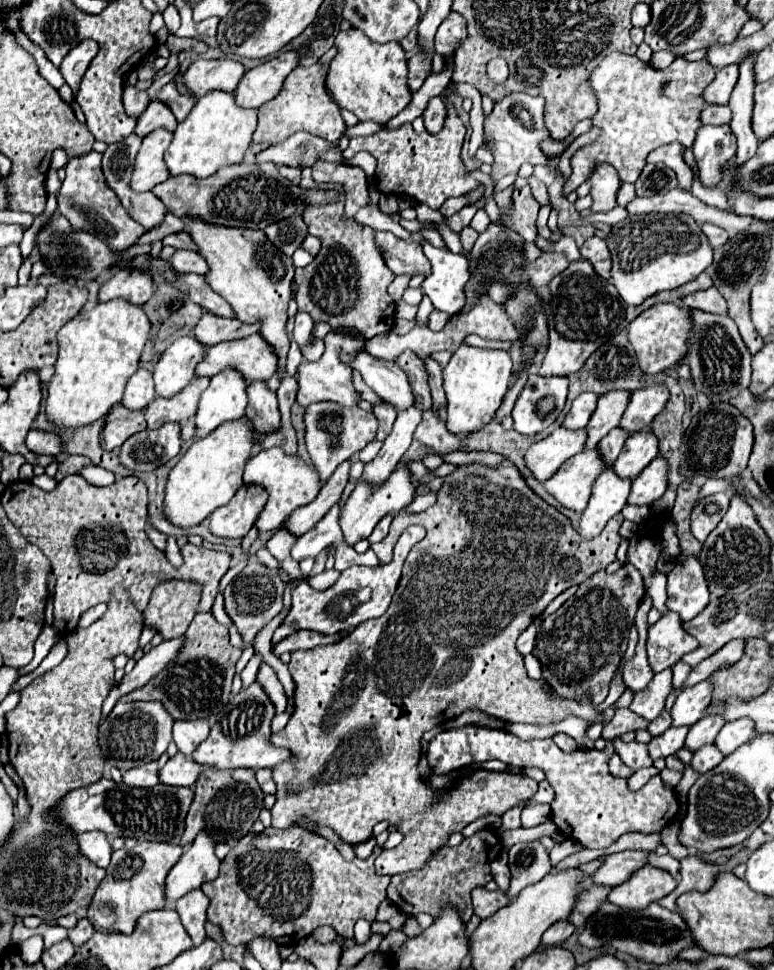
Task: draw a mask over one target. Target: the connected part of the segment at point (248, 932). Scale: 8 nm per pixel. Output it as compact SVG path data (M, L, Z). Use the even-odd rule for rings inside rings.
M290 826L288 830L268 828L268 830L264 830L262 834L254 834L254 832L250 832L248 836L240 838L240 840L232 846L232 850L226 854L226 858L224 858L222 864L220 864L220 874L218 874L218 878L212 880L212 882L204 882L204 886L202 886L204 894L210 898L208 920L214 922L214 924L218 924L218 926L222 928L224 938L226 938L226 942L230 942L230 944L248 944L252 938L258 938L258 936L274 938L274 940L278 940L278 942L284 940L284 938L292 938L292 942L296 942L296 940L308 938L318 926L324 926L324 924L330 924L340 936L344 936L344 938L352 938L352 936L354 936L354 924L356 924L356 920L364 918L364 920L370 920L370 922L372 922L372 920L376 918L378 904L386 898L386 888L388 888L388 884L390 884L390 876L382 876L382 874L376 872L376 868L374 868L374 860L376 860L378 854L380 854L380 848L374 848L374 852L372 852L366 860L362 860L362 858L356 856L356 858L352 858L352 860L348 862L348 860L344 860L342 854L334 848L334 844L330 844L324 836L314 834L314 832L308 832L308 830L300 828L300 826ZM278 832L282 832L282 836L280 836L280 838L276 836L276 838L268 844L268 848L264 848L264 846L262 846L262 838L264 838L264 836L270 836L270 834L278 834Z

